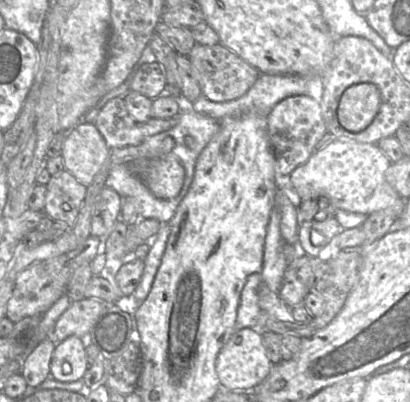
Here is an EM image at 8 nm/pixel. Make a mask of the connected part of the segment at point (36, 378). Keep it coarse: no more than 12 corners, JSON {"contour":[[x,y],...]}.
{"contour":[[40,341],[23,359],[20,374],[28,386],[50,377],[57,342]]}

